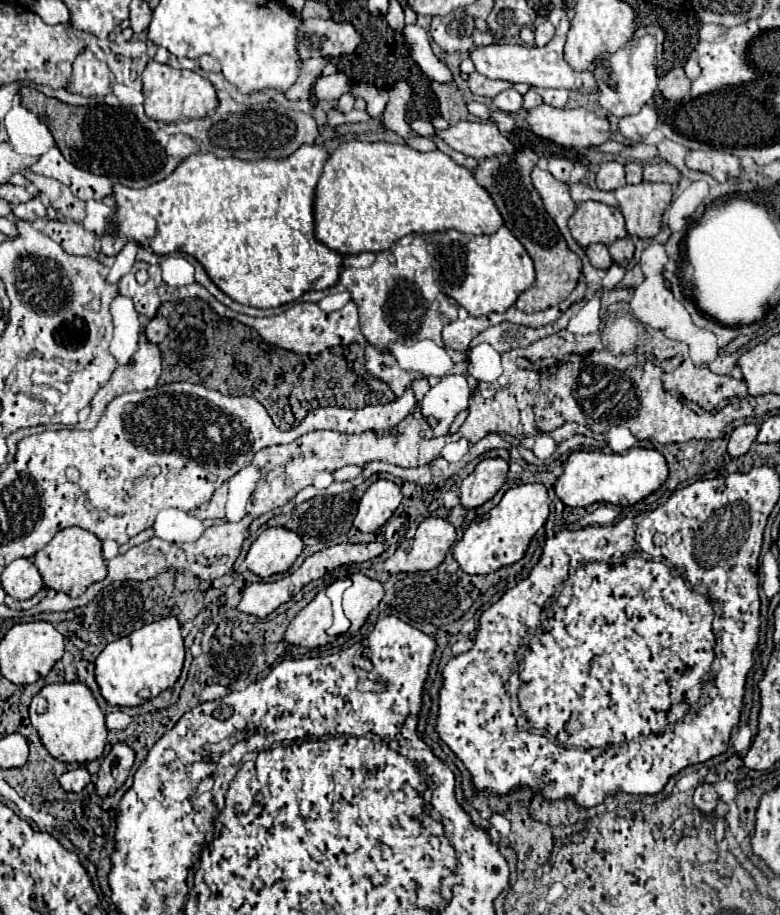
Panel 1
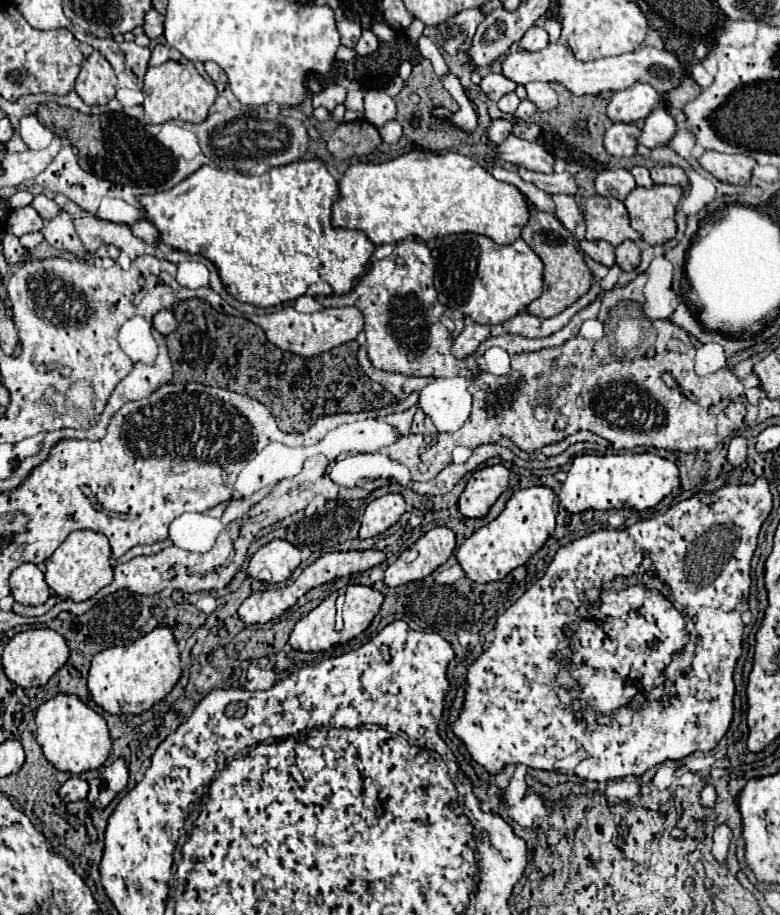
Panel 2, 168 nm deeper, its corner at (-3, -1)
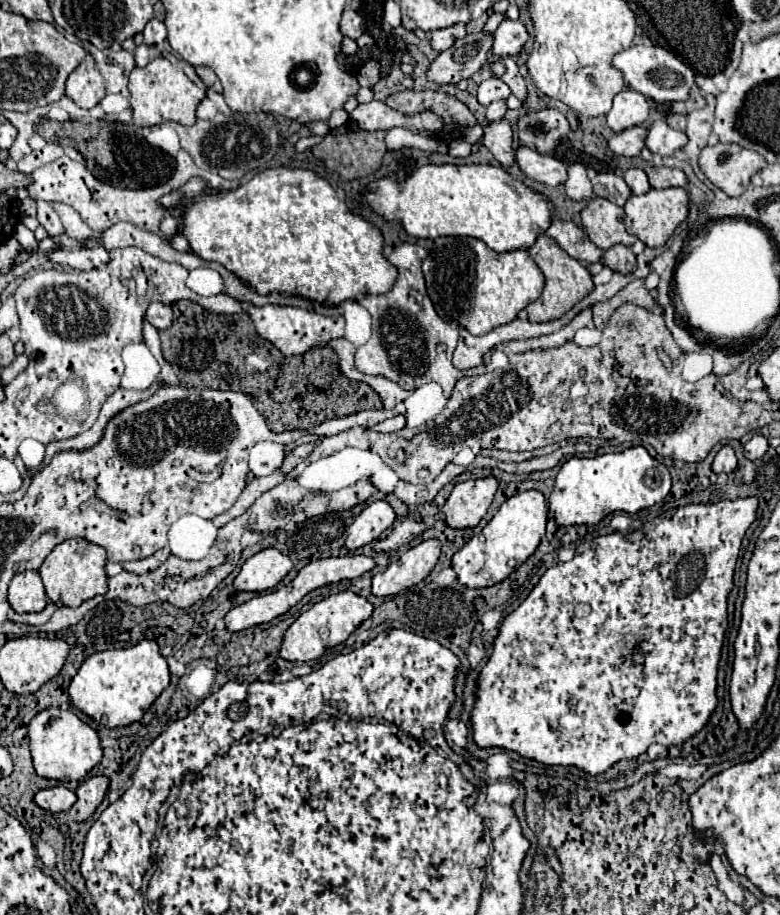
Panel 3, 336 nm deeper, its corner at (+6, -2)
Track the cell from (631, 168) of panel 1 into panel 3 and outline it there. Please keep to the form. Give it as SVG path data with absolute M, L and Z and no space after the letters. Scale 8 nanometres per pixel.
M628 169L624 173L624 179L626 179L626 183L628 183L628 187L632 189L634 195L642 195L642 193L646 193L650 189L648 177L646 177L646 173L642 169Z

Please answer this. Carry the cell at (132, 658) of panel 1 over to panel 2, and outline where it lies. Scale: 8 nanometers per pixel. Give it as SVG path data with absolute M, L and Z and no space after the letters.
M155 628L127 646L107 648L91 660L87 688L97 706L109 714L143 714L163 700L181 678L179 648L169 628Z

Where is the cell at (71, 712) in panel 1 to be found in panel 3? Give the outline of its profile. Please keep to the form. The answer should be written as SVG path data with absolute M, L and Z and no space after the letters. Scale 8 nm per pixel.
M48 707L40 711L28 725L28 739L36 773L40 777L56 779L60 783L84 779L92 771L92 767L102 759L98 733L82 719L78 719L70 709Z

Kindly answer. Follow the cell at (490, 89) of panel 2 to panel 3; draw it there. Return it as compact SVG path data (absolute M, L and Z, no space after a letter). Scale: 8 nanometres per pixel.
M488 77L478 85L478 95L476 97L478 97L478 103L486 107L496 99L508 99L508 95L510 95L510 87L502 79Z

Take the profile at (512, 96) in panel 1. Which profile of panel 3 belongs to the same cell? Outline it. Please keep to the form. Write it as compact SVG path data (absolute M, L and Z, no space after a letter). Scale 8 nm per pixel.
M492 101L488 107L486 107L486 119L488 121L494 121L494 119L502 119L506 115L506 101Z

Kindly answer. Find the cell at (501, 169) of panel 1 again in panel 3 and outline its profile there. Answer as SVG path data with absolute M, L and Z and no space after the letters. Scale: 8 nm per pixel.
M542 233L538 237L538 241L528 249L530 257L536 261L536 265L542 269L546 281L544 281L544 291L542 295L532 301L528 307L526 307L526 313L528 313L528 319L530 321L536 321L536 323L542 323L542 321L554 321L558 317L562 317L564 313L568 313L578 301L582 301L592 289L592 275L588 277L588 269L572 259L552 237L548 237L546 233Z

